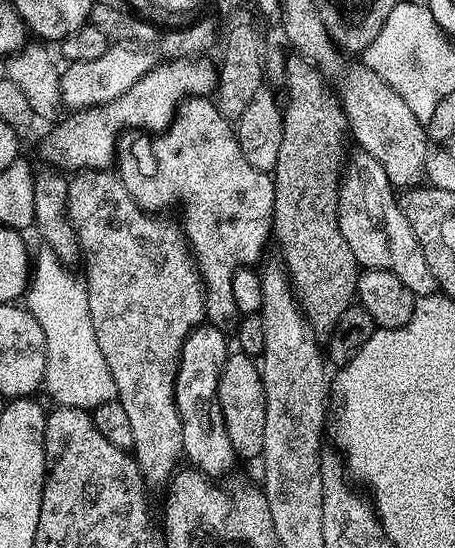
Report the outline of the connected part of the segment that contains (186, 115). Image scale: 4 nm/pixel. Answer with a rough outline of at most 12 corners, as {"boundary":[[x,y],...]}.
{"boundary":[[213,98],[119,135],[143,211],[182,203],[206,319],[274,230],[274,180]]}

